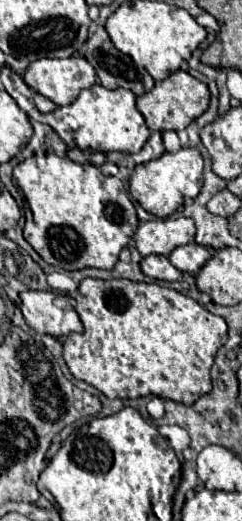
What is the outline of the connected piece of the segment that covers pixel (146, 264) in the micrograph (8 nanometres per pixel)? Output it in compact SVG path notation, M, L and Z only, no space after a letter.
M151 254L151 256L145 256L141 260L141 270L143 274L147 274L149 278L155 278L155 280L167 280L167 282L175 282L175 280L181 280L183 272L177 270L167 256L157 256L157 254Z

